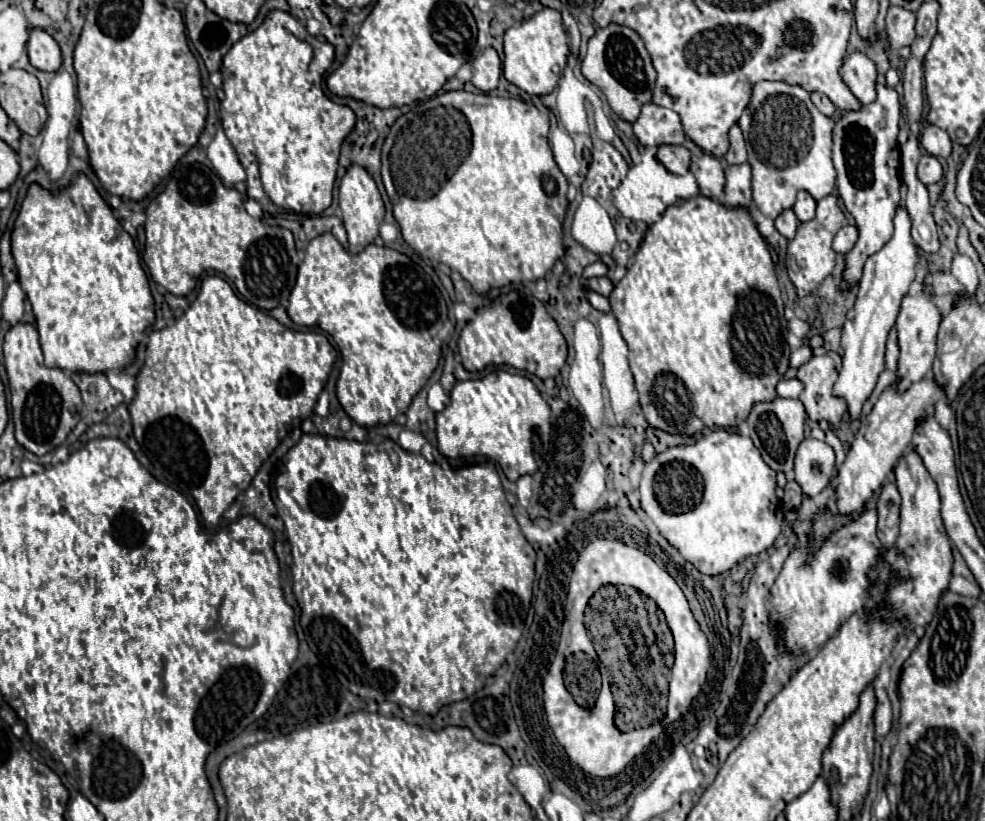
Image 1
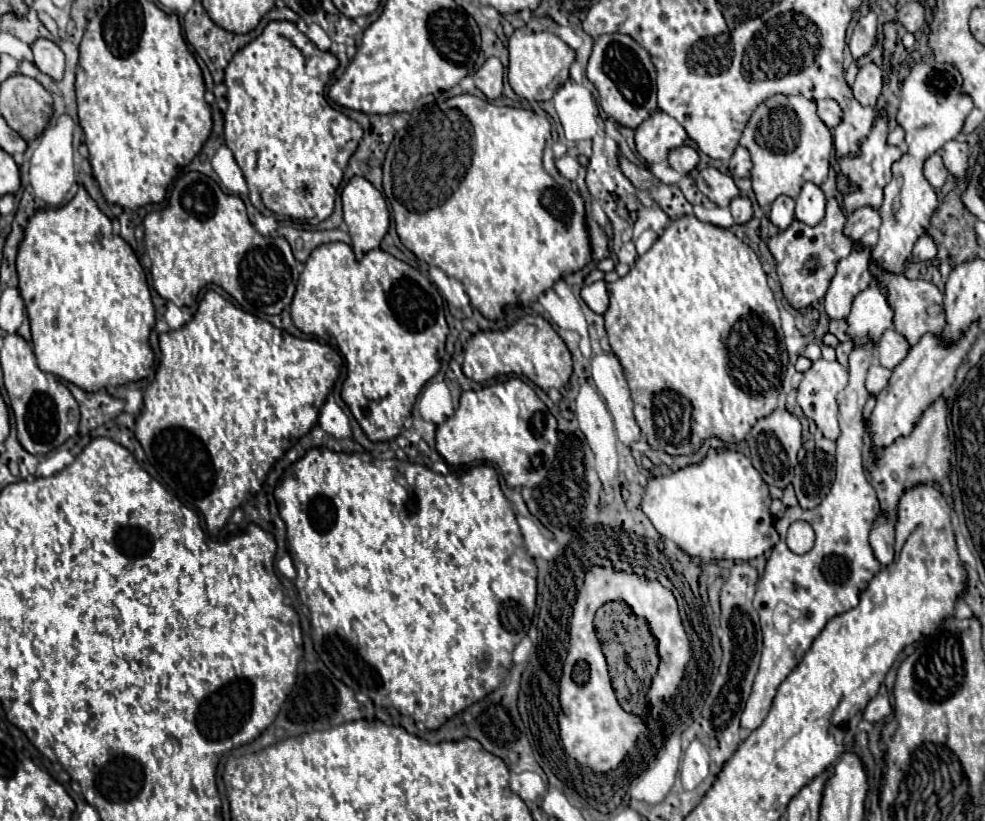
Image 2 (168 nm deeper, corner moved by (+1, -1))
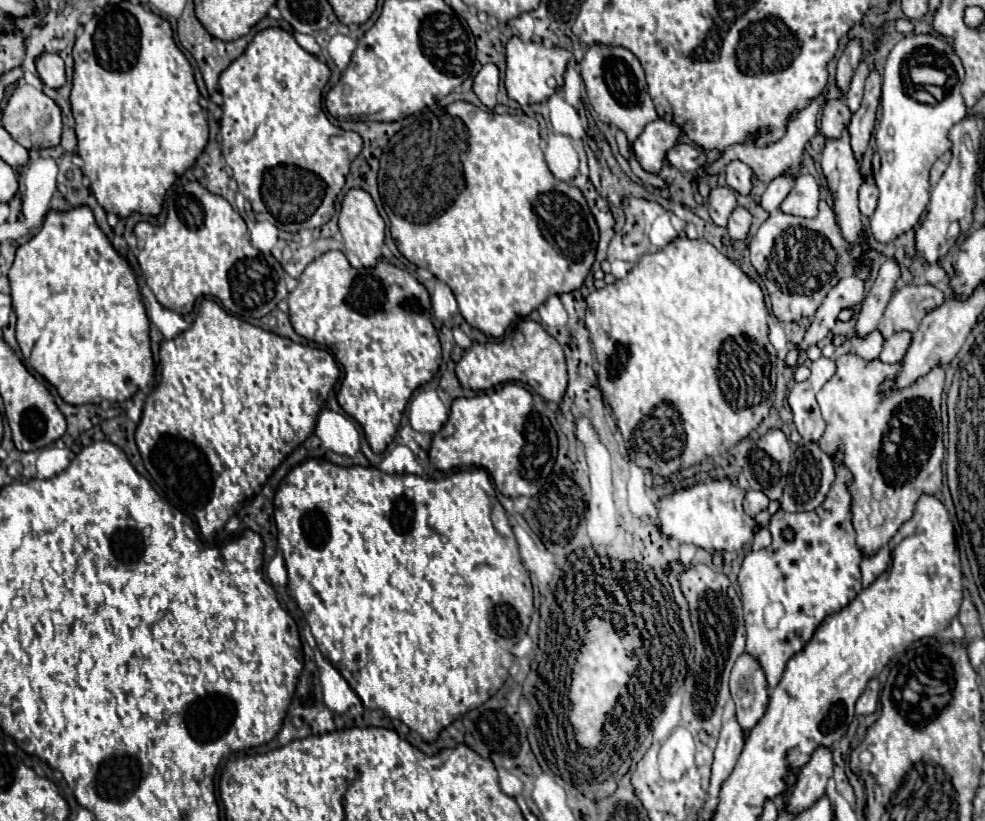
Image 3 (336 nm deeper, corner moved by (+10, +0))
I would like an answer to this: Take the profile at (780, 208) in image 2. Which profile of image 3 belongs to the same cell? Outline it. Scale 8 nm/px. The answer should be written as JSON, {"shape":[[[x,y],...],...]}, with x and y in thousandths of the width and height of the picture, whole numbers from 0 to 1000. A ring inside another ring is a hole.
{"shape":[[[792,214],[788,219],[784,219],[778,229],[778,234],[774,236],[774,246],[772,251],[778,256],[778,258],[786,258],[792,253],[792,248],[796,246],[796,241],[800,239],[800,234],[804,231],[806,227],[806,219],[798,217],[798,214]]]}

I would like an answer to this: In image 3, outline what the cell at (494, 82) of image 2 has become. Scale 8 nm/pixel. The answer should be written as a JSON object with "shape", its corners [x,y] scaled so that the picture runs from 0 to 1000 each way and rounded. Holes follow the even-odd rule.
{"shape":[[[491,78],[489,85],[481,95],[481,112],[489,122],[491,129],[502,132],[504,129],[504,114],[506,114],[506,100],[508,100],[508,88],[504,78]]]}

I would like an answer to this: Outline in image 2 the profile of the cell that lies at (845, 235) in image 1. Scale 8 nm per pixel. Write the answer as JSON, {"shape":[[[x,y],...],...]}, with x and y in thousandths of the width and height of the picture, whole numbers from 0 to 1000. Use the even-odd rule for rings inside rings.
{"shape":[[[884,250],[872,252],[870,257],[860,262],[860,274],[858,274],[858,284],[866,291],[872,294],[882,279],[892,279],[894,274],[894,262],[892,255],[886,255]]]}

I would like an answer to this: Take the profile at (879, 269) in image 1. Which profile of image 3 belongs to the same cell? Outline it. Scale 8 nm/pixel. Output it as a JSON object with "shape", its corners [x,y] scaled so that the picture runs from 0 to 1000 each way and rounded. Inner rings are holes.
{"shape":[[[934,41],[934,44],[920,44],[916,46],[904,63],[897,90],[895,90],[895,144],[889,158],[891,188],[895,192],[893,210],[889,214],[889,227],[893,231],[891,253],[883,266],[883,283],[889,295],[902,297],[914,290],[916,285],[924,283],[934,263],[938,261],[944,246],[944,224],[942,212],[946,200],[964,183],[962,161],[964,156],[981,141],[981,127],[975,114],[975,90],[979,83],[969,66],[966,56],[950,41]],[[946,80],[954,83],[962,90],[958,102],[958,119],[948,119],[938,107],[926,100],[926,83]]]}

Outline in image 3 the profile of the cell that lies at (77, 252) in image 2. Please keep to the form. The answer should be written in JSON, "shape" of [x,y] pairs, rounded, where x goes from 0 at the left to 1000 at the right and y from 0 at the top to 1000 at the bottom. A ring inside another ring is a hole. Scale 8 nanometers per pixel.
{"shape":[[[77,251],[73,256],[67,256],[67,258],[51,256],[47,261],[47,268],[45,268],[41,283],[35,290],[30,290],[26,297],[18,300],[16,314],[14,314],[14,322],[10,326],[8,339],[10,339],[10,348],[12,348],[12,373],[14,373],[14,380],[18,385],[16,414],[18,414],[18,421],[22,426],[24,443],[35,448],[41,458],[45,458],[69,492],[89,492],[89,490],[99,492],[104,487],[124,490],[128,485],[134,485],[146,470],[156,468],[156,438],[154,438],[152,409],[150,409],[152,392],[150,392],[150,385],[148,385],[148,375],[142,365],[142,353],[140,353],[136,331],[134,331],[132,322],[116,305],[116,300],[112,297],[108,285],[99,278],[99,273],[95,268],[95,258],[89,251]]]}

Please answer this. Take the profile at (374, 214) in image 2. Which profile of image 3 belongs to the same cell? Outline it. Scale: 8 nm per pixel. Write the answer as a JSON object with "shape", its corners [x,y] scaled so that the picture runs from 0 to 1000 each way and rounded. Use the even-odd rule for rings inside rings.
{"shape":[[[355,229],[349,236],[345,263],[343,263],[343,278],[349,287],[349,309],[353,319],[359,326],[380,326],[382,317],[386,314],[386,302],[390,297],[390,268],[384,261],[384,253],[378,244],[378,239],[368,229]]]}

